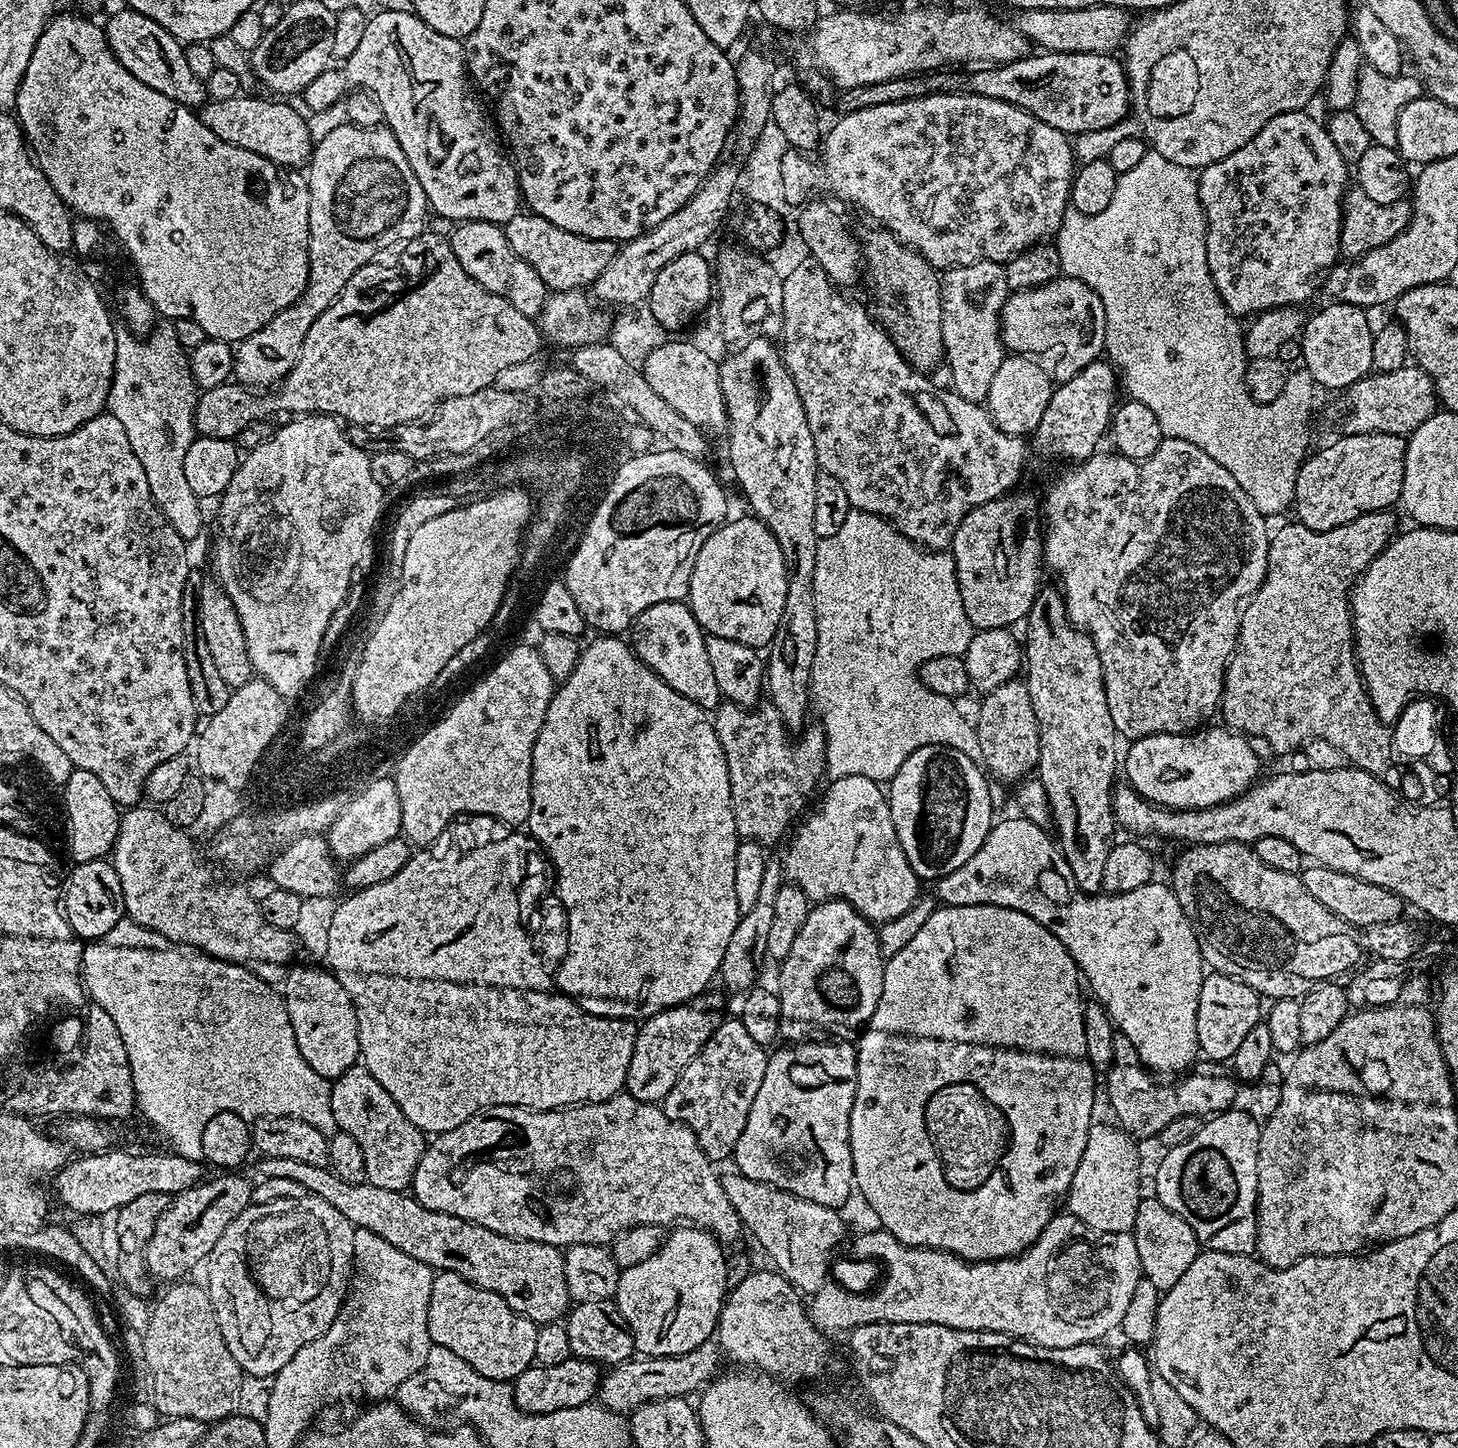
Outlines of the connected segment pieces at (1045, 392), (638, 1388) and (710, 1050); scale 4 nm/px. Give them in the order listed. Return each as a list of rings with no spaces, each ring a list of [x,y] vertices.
[[[1005,355],[1002,366],[998,366],[986,399],[986,407],[996,423],[996,428],[1011,436],[1031,437],[1038,422],[1042,422],[1042,414],[1046,414],[1046,406],[1050,406],[1050,398],[1054,381],[1046,369],[1030,356]]]
[[[713,1339],[707,1340],[706,1343],[682,1355],[633,1358],[626,1363],[611,1367],[601,1377],[596,1396],[599,1403],[612,1412],[628,1414],[648,1400],[661,1400],[663,1397],[687,1397],[693,1391],[694,1394],[719,1375],[722,1362],[724,1363],[723,1349]]]
[[[739,1018],[721,1019],[714,1034],[702,1046],[702,1050],[682,1070],[682,1078],[674,1082],[674,1090],[666,1094],[662,1107],[667,1116],[686,1125],[698,1138],[698,1146],[713,1162],[721,1162],[733,1155],[738,1138],[748,1121],[750,1106],[754,1106],[754,1097],[758,1095],[758,1086],[766,1075],[769,1053],[765,1045],[754,1042],[742,1026]]]

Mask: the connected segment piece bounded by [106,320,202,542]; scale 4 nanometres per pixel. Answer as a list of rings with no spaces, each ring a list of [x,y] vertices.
[[[171,321],[157,323],[144,337],[136,337],[125,328],[119,329],[115,344],[115,374],[112,376],[106,408],[111,416],[122,422],[134,454],[138,462],[142,462],[142,470],[146,470],[146,482],[150,482],[150,494],[156,499],[156,507],[185,542],[192,542],[200,532],[202,501],[194,494],[194,490],[190,490],[186,473],[182,471],[186,450],[190,450],[190,442],[198,435],[194,422],[198,389],[193,382],[188,357],[187,351],[178,342]]]

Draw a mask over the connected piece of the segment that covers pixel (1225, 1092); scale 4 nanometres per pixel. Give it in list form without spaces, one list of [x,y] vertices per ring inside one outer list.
[[[1113,1034],[1113,1062],[1106,1073],[1108,1079],[1108,1104],[1116,1115],[1115,1123],[1137,1141],[1156,1136],[1167,1124],[1172,1124],[1176,1116],[1200,1116],[1208,1118],[1217,1112],[1227,1112],[1233,1107],[1237,1081],[1220,1062],[1200,1062],[1183,1077],[1177,1088],[1163,1088],[1157,1077],[1141,1064],[1138,1050],[1130,1046],[1126,1034]]]

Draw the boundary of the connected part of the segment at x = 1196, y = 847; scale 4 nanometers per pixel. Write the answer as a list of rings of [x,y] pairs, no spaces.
[[[1231,840],[1221,844],[1194,844],[1183,850],[1172,868],[1170,887],[1198,938],[1200,957],[1212,972],[1233,976],[1269,1001],[1300,1000],[1306,991],[1304,980],[1328,982],[1340,978],[1343,972],[1351,973],[1361,963],[1362,940],[1357,929],[1326,910],[1306,890],[1299,875],[1266,866],[1253,845]]]

